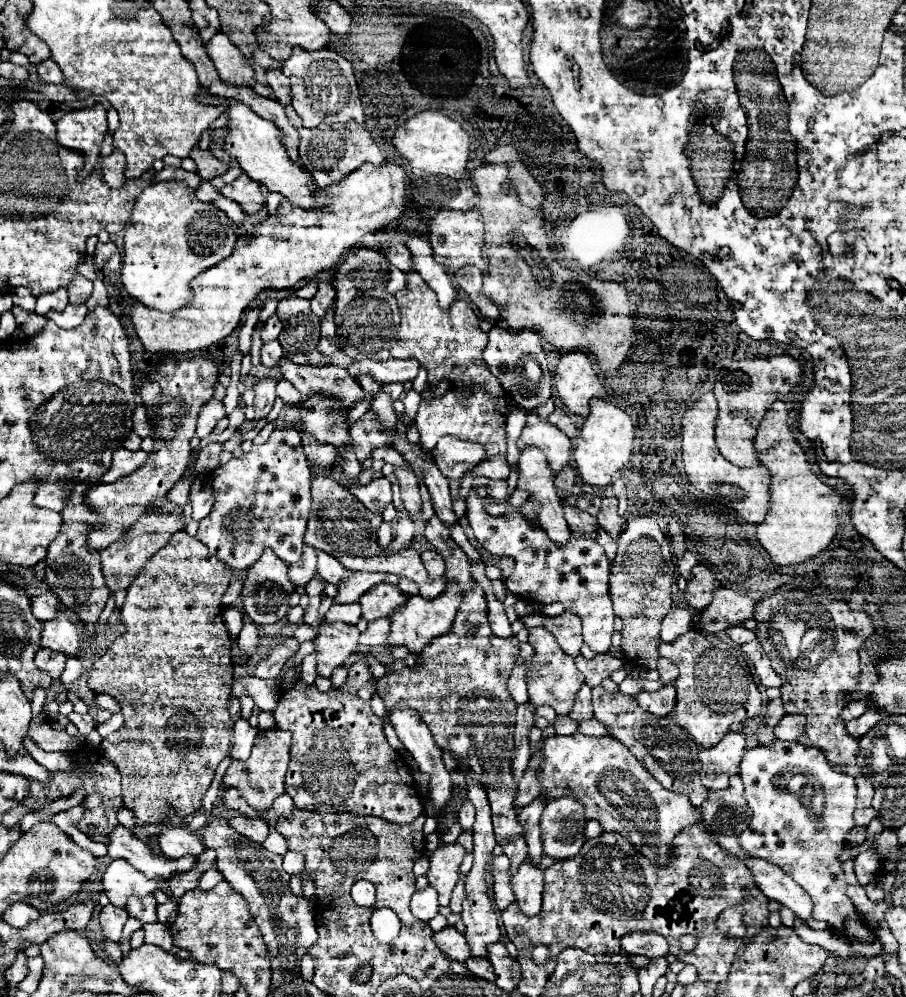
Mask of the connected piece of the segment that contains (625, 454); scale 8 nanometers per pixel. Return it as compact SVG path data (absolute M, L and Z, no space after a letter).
M592 399L590 409L592 411L584 421L582 431L574 441L576 443L574 461L576 461L576 471L582 483L602 487L602 485L610 485L616 473L630 461L632 441L634 441L634 423L626 411L602 399Z

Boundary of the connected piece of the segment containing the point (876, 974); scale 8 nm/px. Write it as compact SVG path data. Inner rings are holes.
M879 956L873 957L866 965L862 972L862 976L867 981L876 981L887 973L884 962L882 963ZM880 965L880 967L878 967Z

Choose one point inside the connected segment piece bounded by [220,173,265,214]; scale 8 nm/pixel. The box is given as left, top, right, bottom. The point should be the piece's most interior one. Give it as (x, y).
(242, 188)

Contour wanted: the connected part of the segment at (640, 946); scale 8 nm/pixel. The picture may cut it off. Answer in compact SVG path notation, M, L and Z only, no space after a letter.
M652 931L628 933L620 939L622 951L628 955L646 955L646 957L664 957L668 955L668 943L662 935Z

